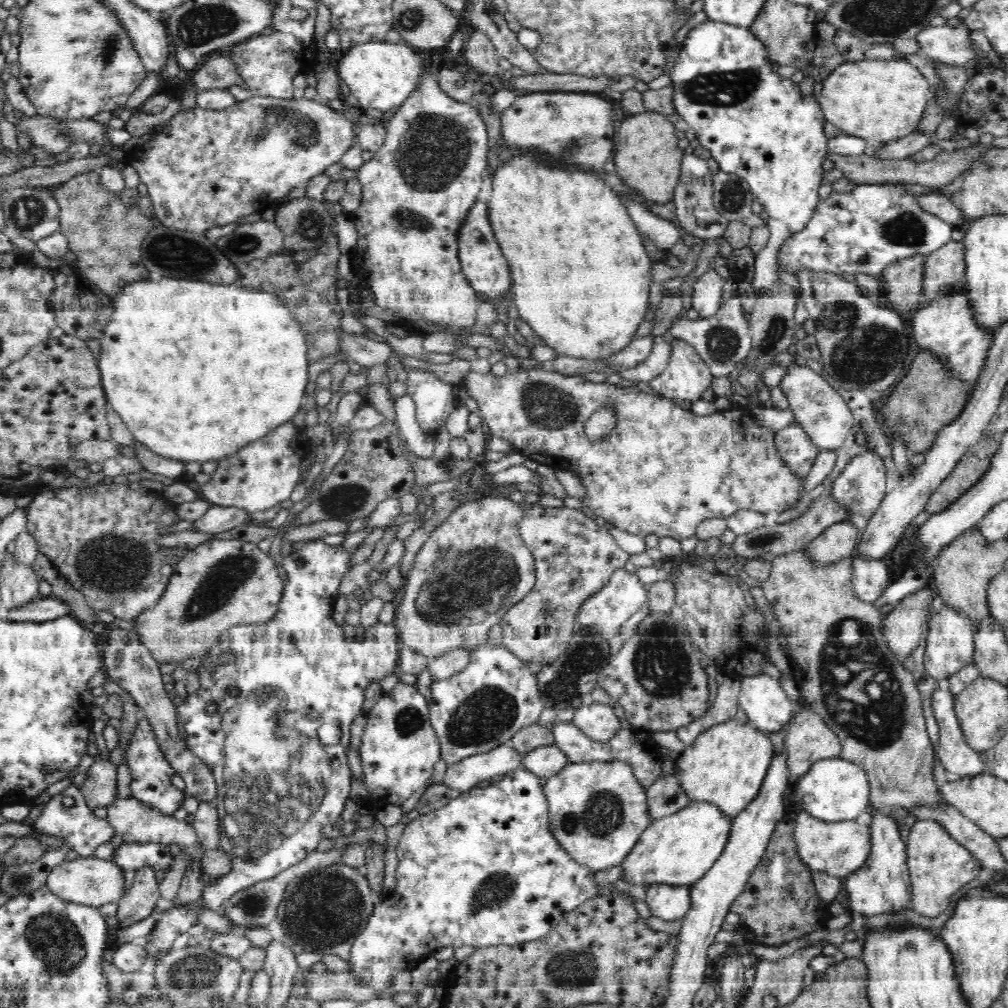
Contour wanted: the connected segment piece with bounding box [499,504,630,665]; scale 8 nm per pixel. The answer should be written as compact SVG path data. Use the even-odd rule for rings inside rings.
M540 504L528 507L528 514L522 516L517 525L520 527L521 539L528 545L535 558L536 583L524 599L508 608L499 625L502 629L504 647L526 663L536 661L545 665L556 660L566 650L568 640L578 632L575 617L582 602L610 580L610 576L618 568L623 568L630 554L618 546L616 539L610 534L610 528L600 527L596 520L586 517L581 510L565 506L542 507Z

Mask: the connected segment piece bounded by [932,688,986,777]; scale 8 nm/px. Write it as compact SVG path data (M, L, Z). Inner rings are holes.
M950 688L936 690L932 695L932 709L940 730L940 746L934 749L935 756L946 771L961 777L985 772L980 752L973 750L963 736L954 713L954 698Z

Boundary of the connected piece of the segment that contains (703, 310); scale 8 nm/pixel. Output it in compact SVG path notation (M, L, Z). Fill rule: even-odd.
M708 269L692 286L691 308L696 310L702 318L716 314L721 307L722 288L724 288L726 280L716 274L714 270Z

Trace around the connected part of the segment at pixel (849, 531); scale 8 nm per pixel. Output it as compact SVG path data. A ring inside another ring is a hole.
M840 521L829 526L807 546L810 559L816 563L833 563L842 557L853 557L858 546L860 525Z

